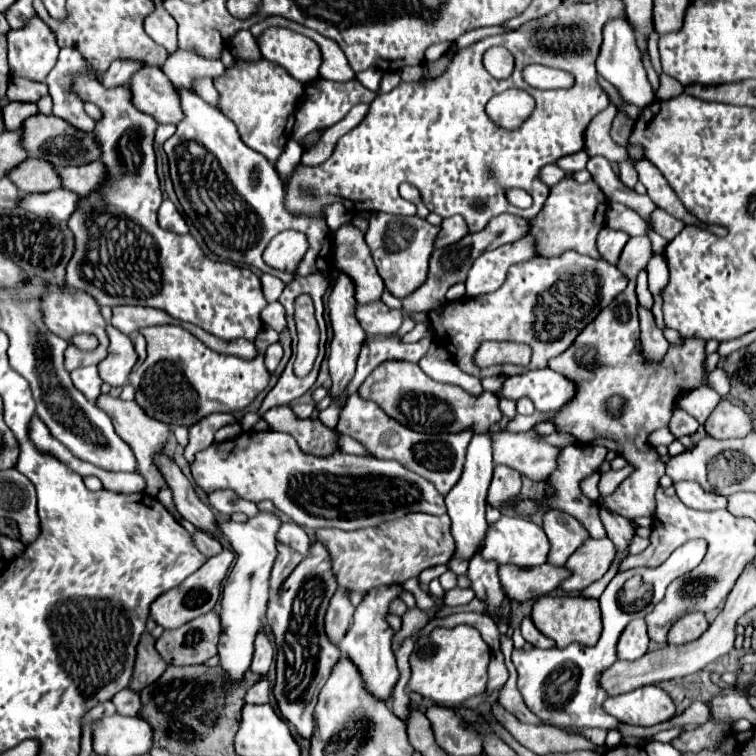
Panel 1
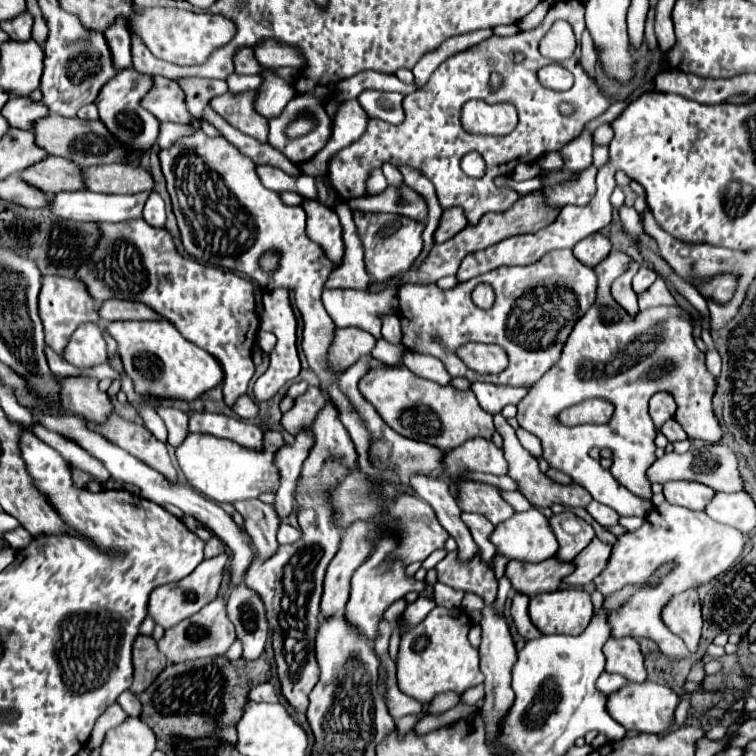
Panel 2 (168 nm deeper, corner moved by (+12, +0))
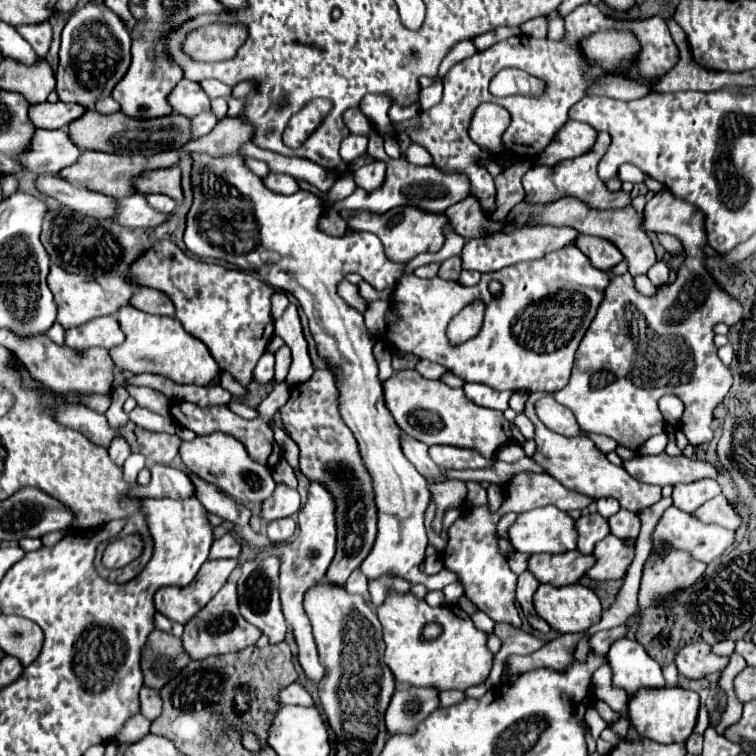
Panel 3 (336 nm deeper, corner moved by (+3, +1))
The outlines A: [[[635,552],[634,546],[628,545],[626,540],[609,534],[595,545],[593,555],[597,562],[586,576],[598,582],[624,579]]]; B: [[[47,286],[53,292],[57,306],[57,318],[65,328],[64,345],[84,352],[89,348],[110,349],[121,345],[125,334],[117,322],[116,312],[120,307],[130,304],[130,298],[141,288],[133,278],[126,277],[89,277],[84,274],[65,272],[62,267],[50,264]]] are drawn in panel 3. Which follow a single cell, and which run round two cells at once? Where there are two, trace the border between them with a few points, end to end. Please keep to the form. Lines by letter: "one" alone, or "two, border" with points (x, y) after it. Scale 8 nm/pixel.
A: one
B: two, border (115, 314), (96, 316), (82, 324), (65, 330)

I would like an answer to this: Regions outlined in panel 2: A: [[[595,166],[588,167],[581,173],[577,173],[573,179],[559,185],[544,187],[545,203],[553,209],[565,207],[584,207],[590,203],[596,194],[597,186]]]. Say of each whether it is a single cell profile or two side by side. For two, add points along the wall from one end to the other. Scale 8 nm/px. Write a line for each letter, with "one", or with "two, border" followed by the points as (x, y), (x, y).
A: one

